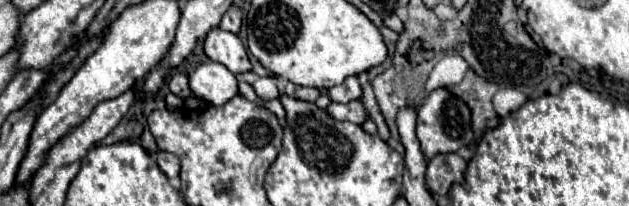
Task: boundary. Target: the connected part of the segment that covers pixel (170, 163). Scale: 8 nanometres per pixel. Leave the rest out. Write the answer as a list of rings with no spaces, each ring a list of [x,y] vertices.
[[[157,152],[157,164],[167,174],[167,178],[179,176],[179,158],[169,152]]]

